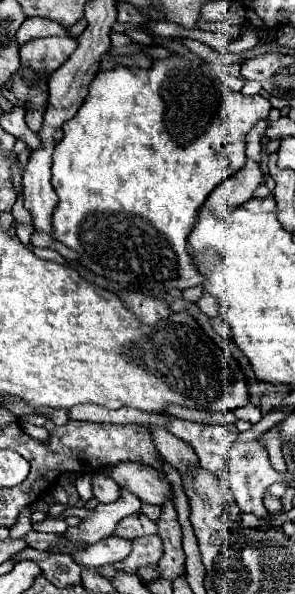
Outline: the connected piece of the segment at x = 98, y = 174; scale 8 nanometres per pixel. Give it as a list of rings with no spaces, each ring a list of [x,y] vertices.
[[[171,54],[169,58],[153,60],[151,68],[147,68],[147,70],[115,66],[111,70],[101,70],[95,74],[83,106],[79,108],[75,118],[71,118],[71,120],[67,120],[67,124],[63,124],[63,138],[55,146],[53,166],[51,166],[51,174],[53,174],[51,182],[59,196],[59,204],[53,212],[53,236],[55,236],[55,240],[63,242],[65,246],[69,246],[71,250],[75,250],[81,256],[81,260],[79,260],[81,266],[85,266],[87,270],[91,270],[99,276],[107,276],[113,282],[127,284],[127,288],[135,288],[135,290],[141,290],[151,296],[159,296],[159,294],[167,292],[167,288],[185,290],[191,286],[203,286],[205,278],[199,272],[195,272],[195,268],[191,266],[191,260],[189,260],[189,252],[187,252],[187,236],[191,234],[193,224],[197,220],[197,210],[203,206],[209,192],[217,184],[221,184],[225,178],[229,178],[231,174],[239,172],[245,166],[245,162],[247,162],[245,136],[255,126],[255,122],[261,118],[267,118],[269,110],[271,110],[269,100],[265,100],[263,96],[259,96],[259,94],[243,96],[239,92],[227,90],[227,86],[223,82],[219,82],[219,80],[215,82],[215,80],[217,78],[211,74],[211,70],[205,62],[197,62],[197,60],[193,62],[181,54]]]

